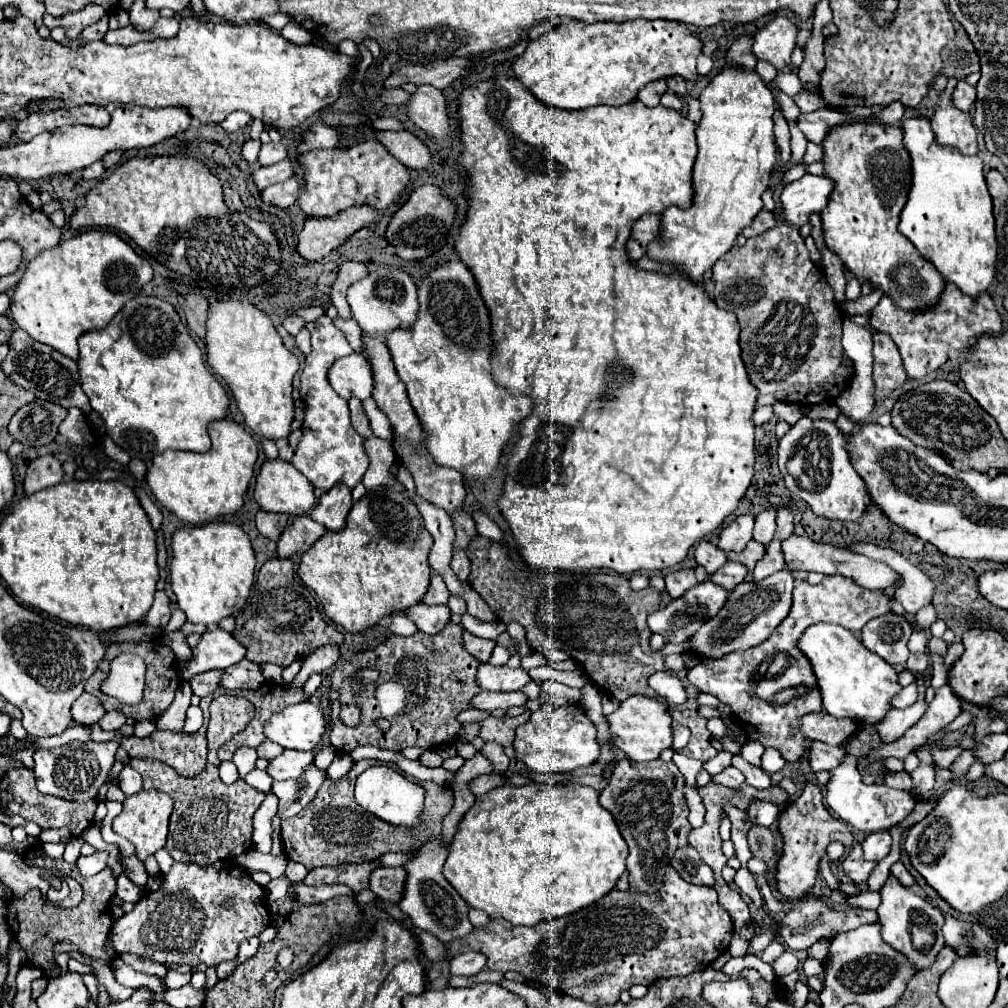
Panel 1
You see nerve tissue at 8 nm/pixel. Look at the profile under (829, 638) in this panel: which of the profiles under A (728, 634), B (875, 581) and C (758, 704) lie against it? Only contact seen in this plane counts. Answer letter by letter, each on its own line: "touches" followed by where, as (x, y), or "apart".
A: apart
B: apart
C: touches (809, 659)

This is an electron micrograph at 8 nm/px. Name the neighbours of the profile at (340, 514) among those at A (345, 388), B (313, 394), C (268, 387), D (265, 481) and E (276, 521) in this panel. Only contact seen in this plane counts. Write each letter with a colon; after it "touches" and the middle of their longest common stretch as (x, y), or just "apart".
A: apart
B: touches (334, 485)
C: apart
D: touches (314, 505)
E: apart

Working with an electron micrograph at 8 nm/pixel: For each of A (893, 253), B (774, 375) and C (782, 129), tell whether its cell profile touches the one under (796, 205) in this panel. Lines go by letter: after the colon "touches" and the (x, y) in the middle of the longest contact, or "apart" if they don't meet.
A: touches (830, 191)
B: touches (787, 223)
C: apart

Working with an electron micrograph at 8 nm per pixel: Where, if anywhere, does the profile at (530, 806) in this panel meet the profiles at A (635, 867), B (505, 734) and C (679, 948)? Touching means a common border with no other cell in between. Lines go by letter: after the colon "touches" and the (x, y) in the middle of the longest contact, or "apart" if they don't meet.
A: touches (617, 827)
B: apart
C: touches (551, 918)

